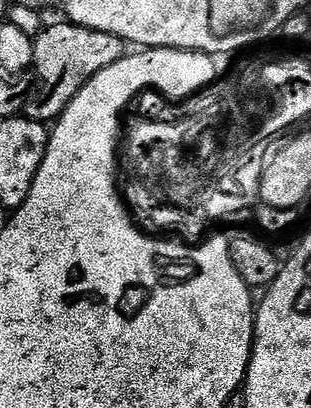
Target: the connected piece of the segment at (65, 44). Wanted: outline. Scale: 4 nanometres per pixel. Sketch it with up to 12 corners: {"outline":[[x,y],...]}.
{"outline":[[61,22],[35,37],[27,120],[57,121],[127,55],[116,34]]}

